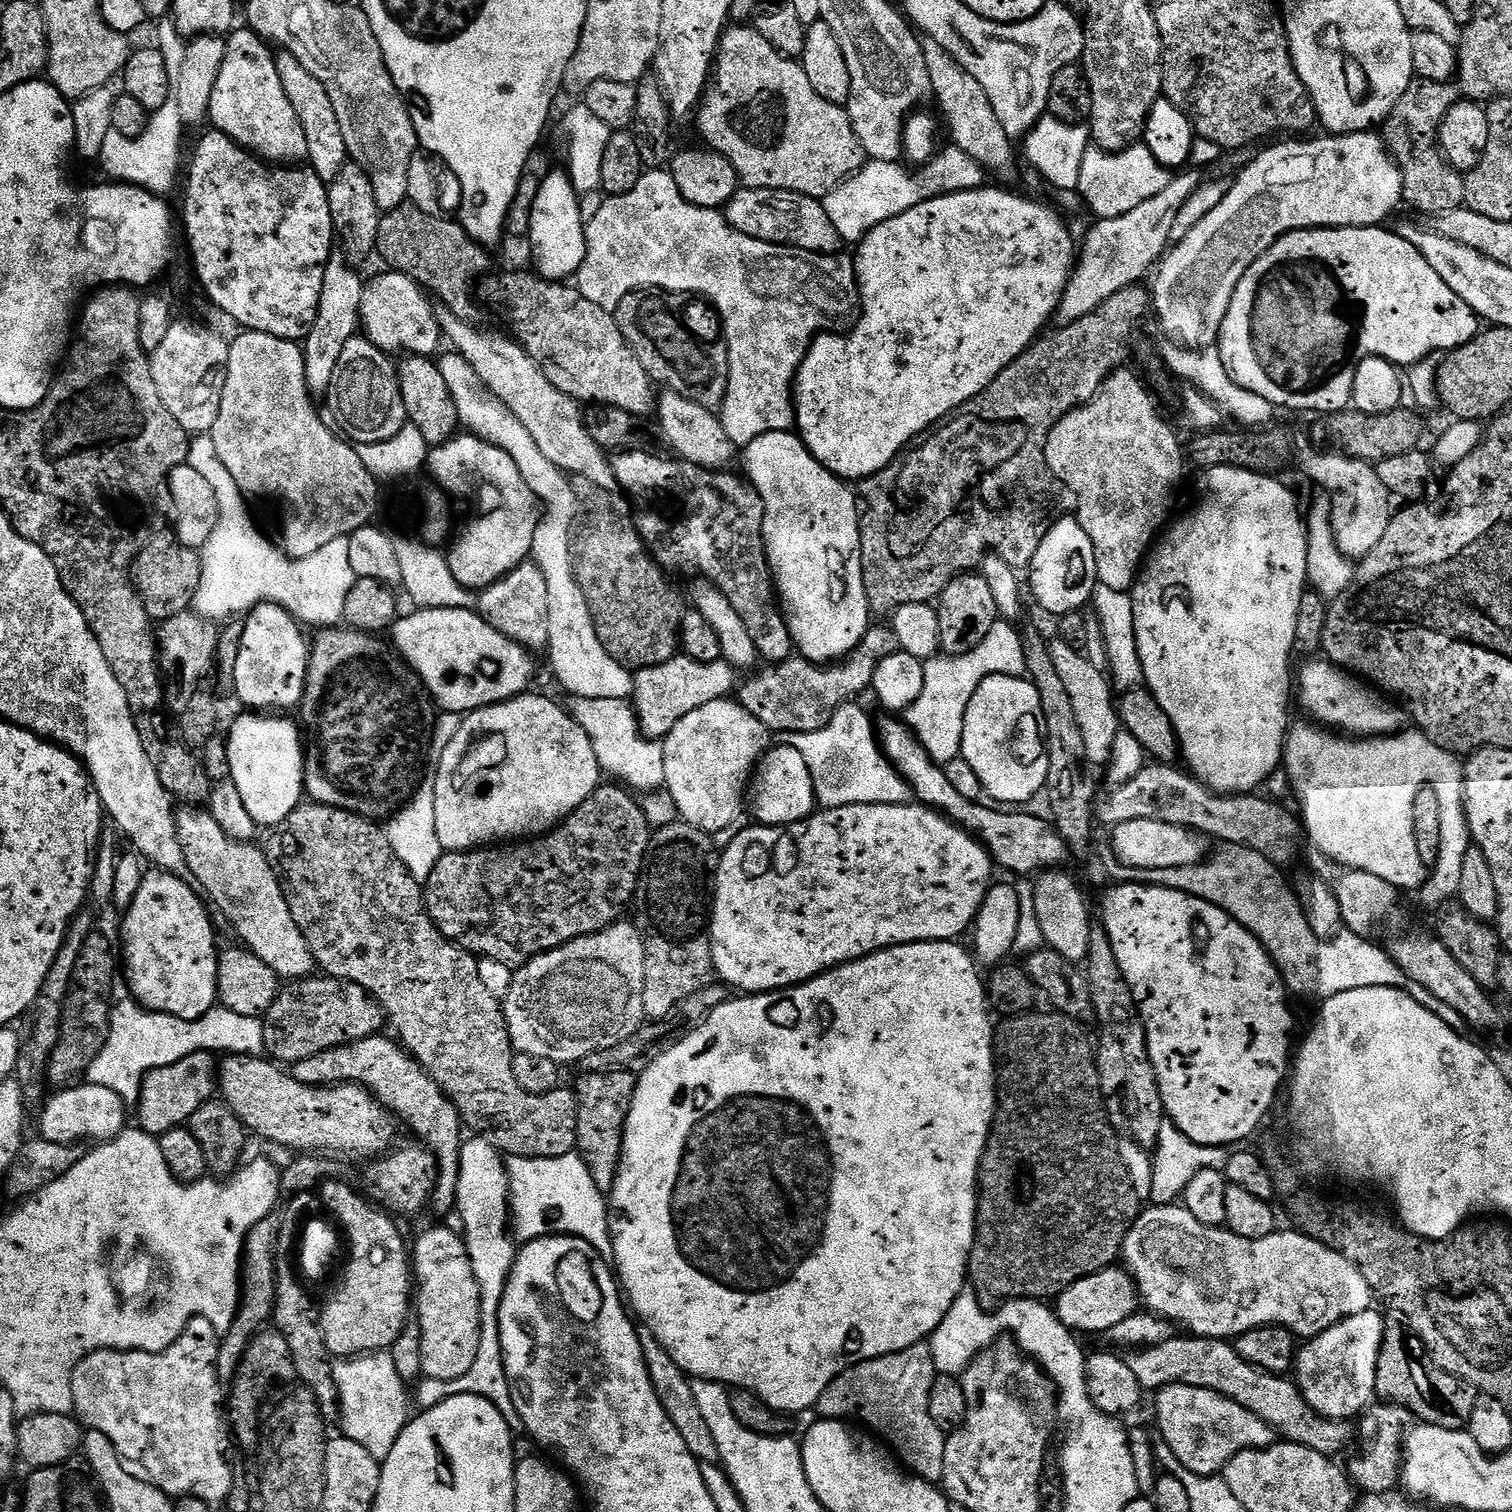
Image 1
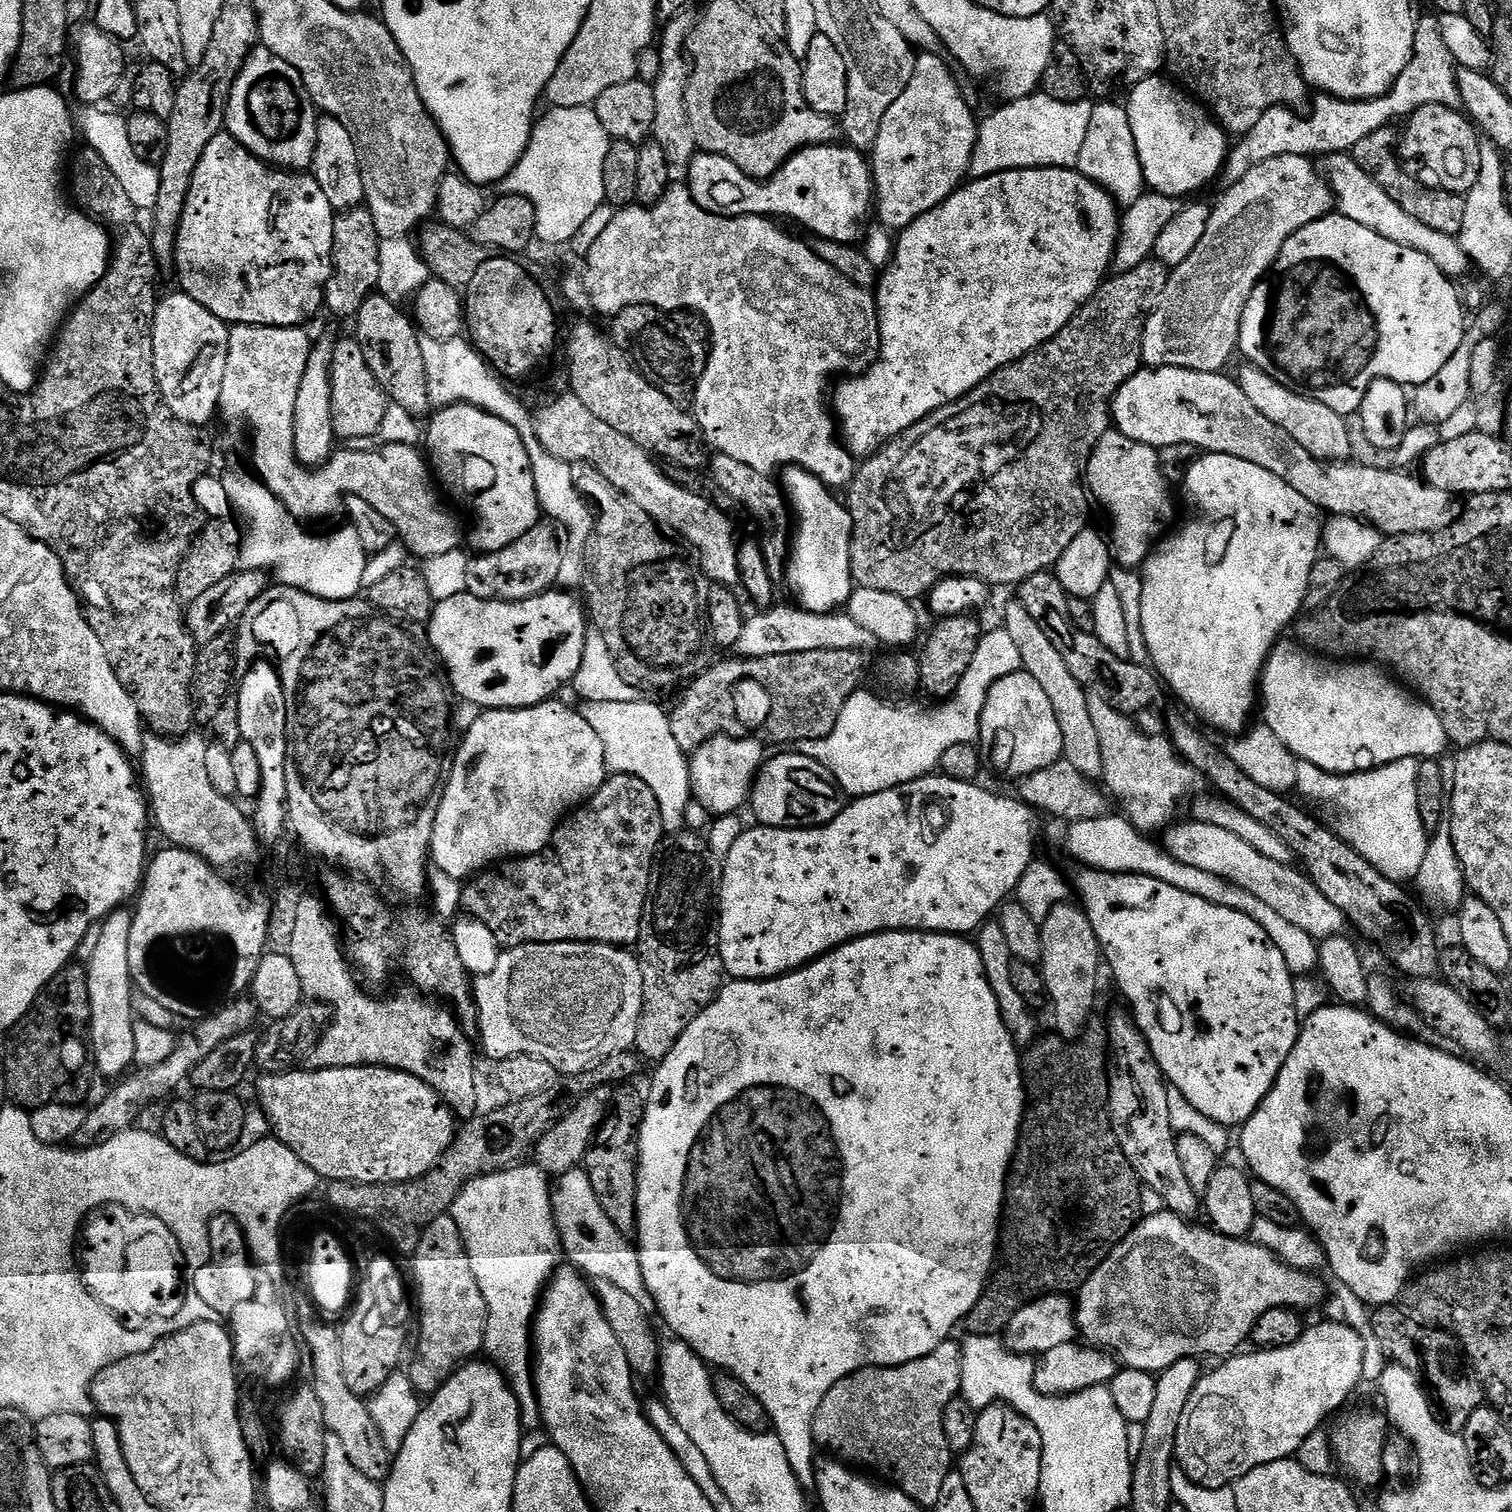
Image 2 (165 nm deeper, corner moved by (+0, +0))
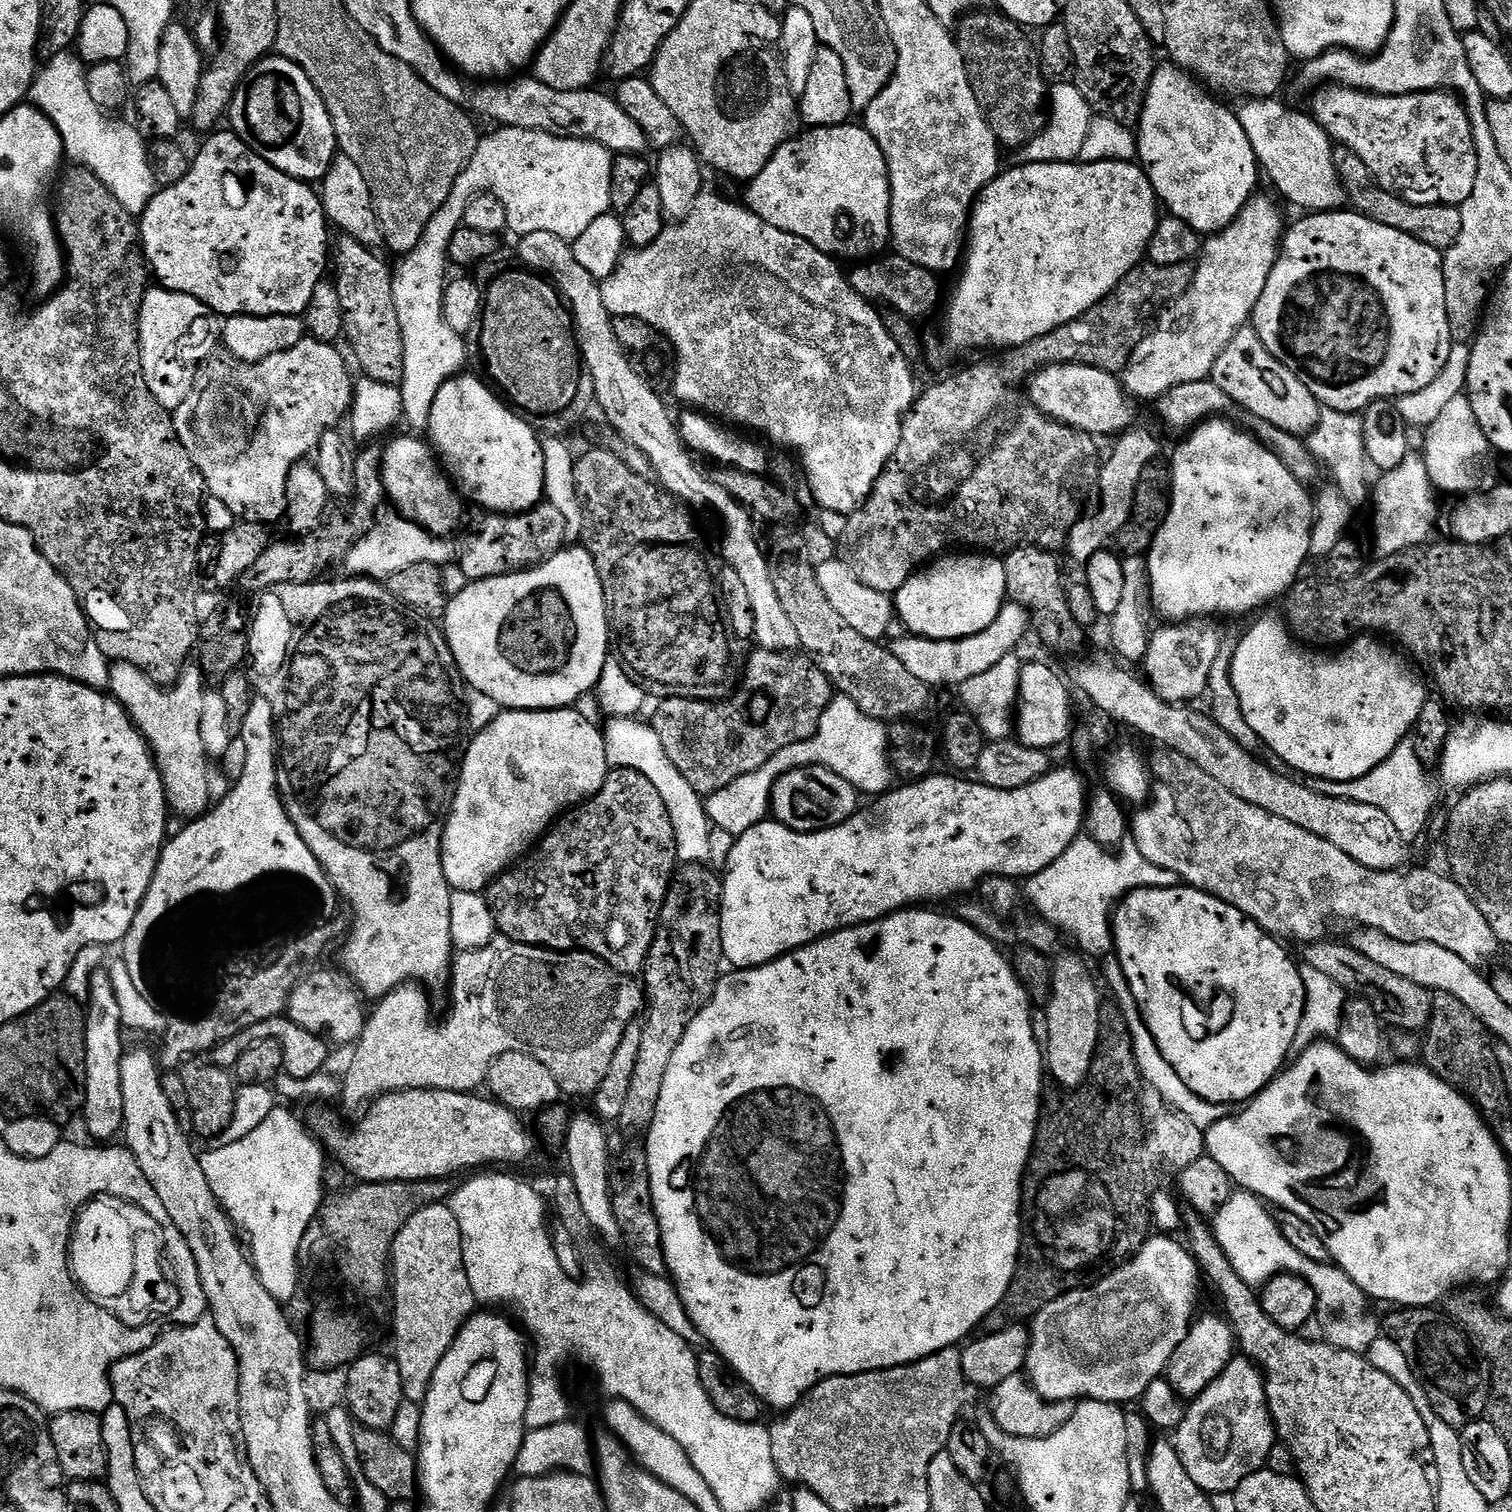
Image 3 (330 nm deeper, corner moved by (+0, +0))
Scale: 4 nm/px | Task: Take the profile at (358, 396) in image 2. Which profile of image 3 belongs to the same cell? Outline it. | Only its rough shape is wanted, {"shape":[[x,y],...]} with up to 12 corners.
{"shape":[[336,344],[217,350],[176,433],[241,521],[287,513],[291,468],[352,410]]}

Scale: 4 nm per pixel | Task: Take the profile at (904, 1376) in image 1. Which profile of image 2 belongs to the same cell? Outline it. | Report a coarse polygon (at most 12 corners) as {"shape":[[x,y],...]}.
{"shape":[[952,1338],[842,1378],[817,1449],[935,1509],[954,1468]]}

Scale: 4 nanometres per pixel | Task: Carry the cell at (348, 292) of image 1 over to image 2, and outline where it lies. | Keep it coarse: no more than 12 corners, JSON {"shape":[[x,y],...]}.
{"shape":[[317,339],[294,408],[295,454],[335,451],[333,341]]}

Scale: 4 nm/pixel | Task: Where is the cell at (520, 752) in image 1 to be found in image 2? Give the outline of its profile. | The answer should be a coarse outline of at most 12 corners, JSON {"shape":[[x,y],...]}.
{"shape":[[555,698],[481,711],[431,863],[461,882],[537,856],[606,779]]}

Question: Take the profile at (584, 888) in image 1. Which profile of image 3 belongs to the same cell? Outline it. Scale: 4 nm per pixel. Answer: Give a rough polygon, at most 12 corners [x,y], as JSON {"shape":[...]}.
{"shape":[[613,768],[486,889],[503,939],[643,973],[666,802]]}

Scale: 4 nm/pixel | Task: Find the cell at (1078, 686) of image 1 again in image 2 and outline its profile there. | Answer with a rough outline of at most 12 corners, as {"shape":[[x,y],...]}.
{"shape":[[1089,695],[1103,787],[1138,831],[1167,829],[1202,777],[1167,735]]}

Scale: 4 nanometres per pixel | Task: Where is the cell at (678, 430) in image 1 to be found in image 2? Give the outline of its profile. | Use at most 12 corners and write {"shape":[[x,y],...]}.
{"shape":[[711,457],[710,475],[764,520],[758,537],[772,583],[790,559],[790,505],[769,473]]}

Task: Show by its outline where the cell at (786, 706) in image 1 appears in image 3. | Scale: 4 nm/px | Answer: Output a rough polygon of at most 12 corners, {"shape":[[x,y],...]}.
{"shape":[[757,647],[733,700],[662,699],[651,726],[702,798],[809,740],[834,695]]}

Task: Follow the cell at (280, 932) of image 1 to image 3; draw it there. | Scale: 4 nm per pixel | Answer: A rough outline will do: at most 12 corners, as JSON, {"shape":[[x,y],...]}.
{"shape":[[116,662],[108,688],[152,748],[169,809],[212,804],[204,673],[161,686]]}

